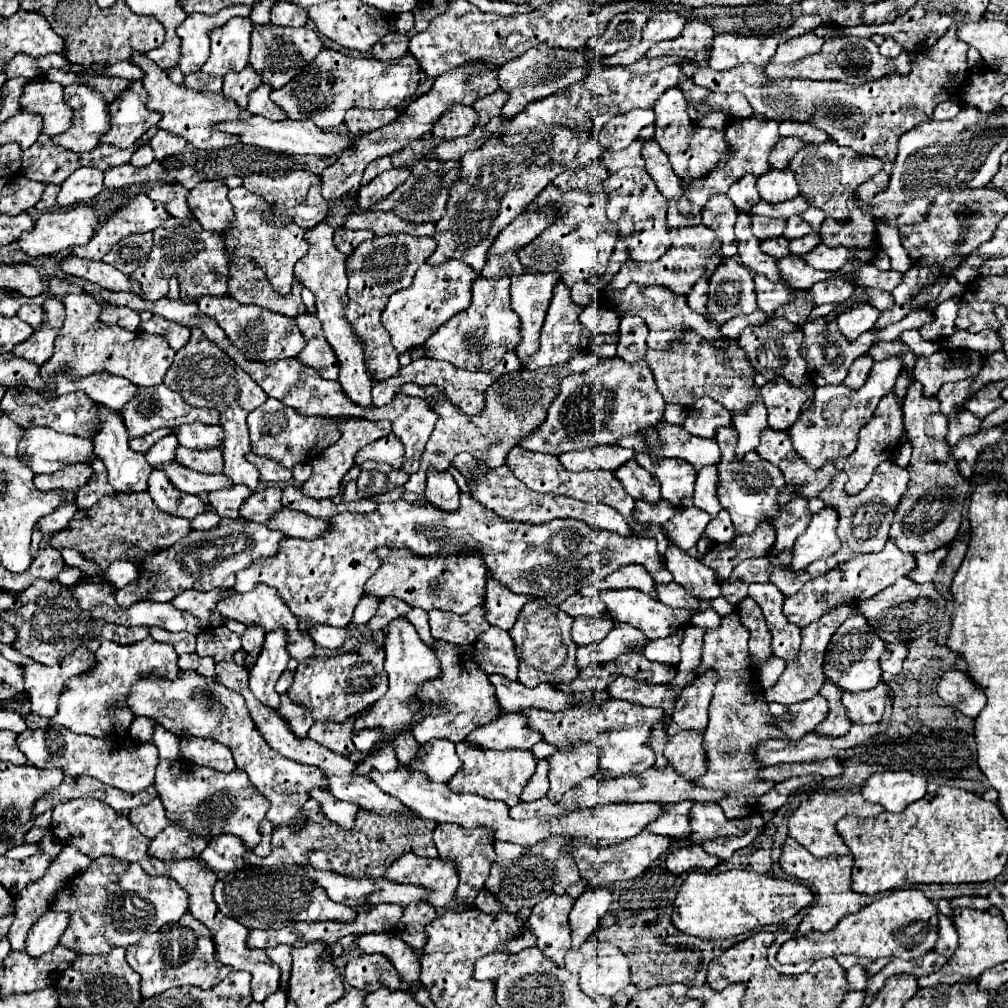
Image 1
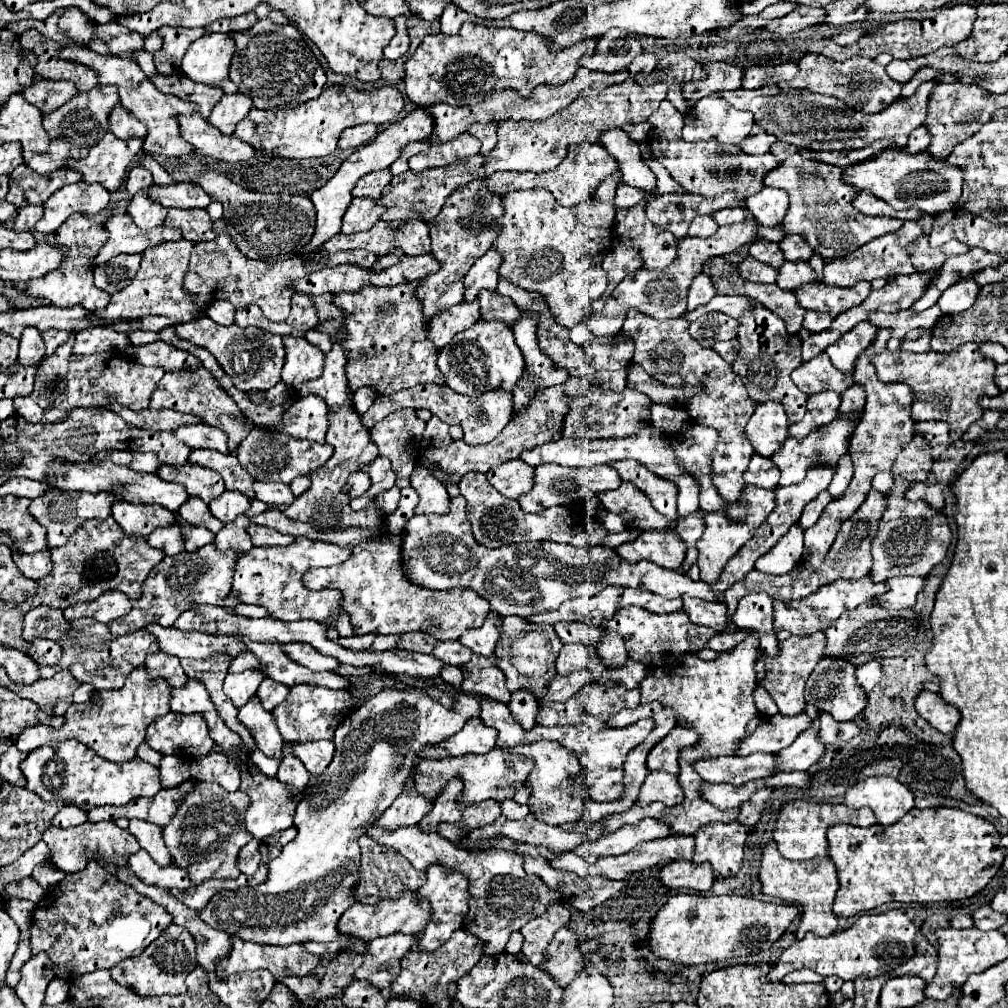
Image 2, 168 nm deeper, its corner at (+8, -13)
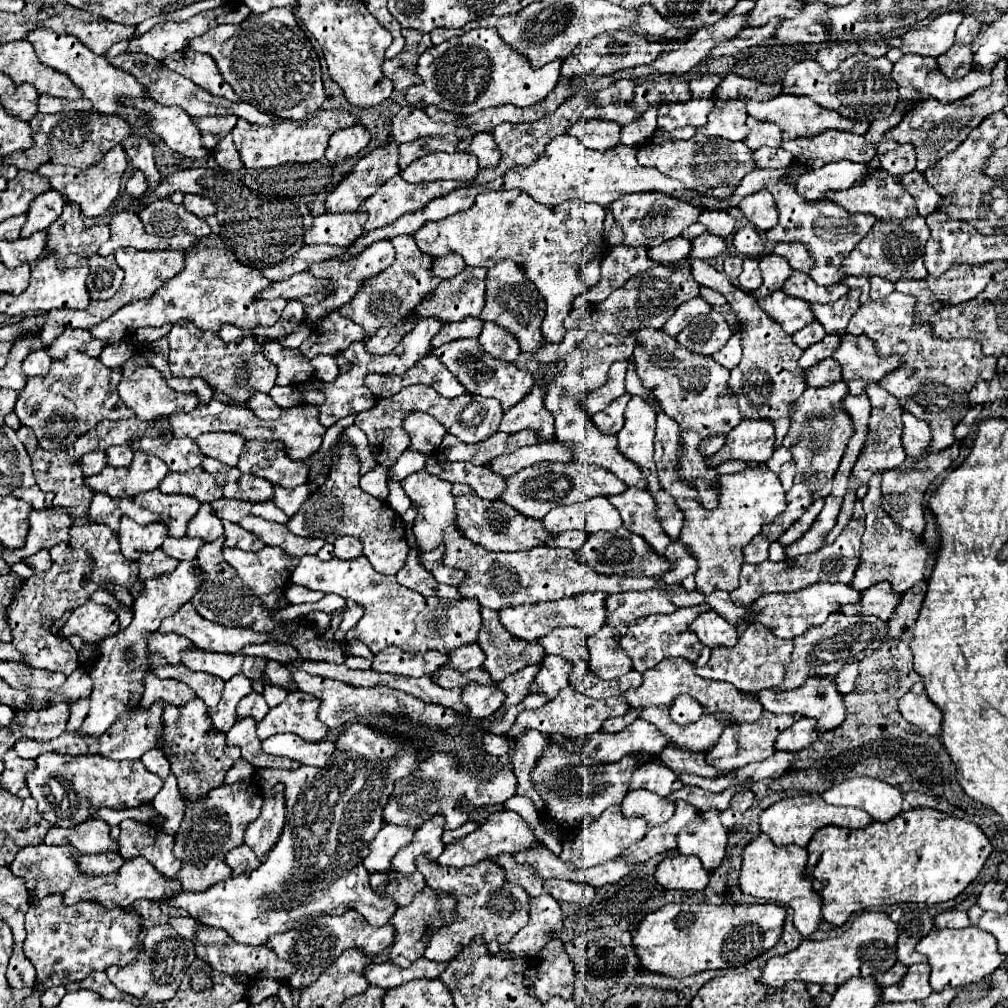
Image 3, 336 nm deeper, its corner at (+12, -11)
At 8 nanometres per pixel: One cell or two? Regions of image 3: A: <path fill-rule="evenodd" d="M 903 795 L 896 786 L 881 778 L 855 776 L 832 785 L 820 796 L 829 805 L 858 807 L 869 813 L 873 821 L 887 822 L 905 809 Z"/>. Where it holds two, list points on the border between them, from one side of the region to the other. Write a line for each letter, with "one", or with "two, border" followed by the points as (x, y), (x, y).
A: one

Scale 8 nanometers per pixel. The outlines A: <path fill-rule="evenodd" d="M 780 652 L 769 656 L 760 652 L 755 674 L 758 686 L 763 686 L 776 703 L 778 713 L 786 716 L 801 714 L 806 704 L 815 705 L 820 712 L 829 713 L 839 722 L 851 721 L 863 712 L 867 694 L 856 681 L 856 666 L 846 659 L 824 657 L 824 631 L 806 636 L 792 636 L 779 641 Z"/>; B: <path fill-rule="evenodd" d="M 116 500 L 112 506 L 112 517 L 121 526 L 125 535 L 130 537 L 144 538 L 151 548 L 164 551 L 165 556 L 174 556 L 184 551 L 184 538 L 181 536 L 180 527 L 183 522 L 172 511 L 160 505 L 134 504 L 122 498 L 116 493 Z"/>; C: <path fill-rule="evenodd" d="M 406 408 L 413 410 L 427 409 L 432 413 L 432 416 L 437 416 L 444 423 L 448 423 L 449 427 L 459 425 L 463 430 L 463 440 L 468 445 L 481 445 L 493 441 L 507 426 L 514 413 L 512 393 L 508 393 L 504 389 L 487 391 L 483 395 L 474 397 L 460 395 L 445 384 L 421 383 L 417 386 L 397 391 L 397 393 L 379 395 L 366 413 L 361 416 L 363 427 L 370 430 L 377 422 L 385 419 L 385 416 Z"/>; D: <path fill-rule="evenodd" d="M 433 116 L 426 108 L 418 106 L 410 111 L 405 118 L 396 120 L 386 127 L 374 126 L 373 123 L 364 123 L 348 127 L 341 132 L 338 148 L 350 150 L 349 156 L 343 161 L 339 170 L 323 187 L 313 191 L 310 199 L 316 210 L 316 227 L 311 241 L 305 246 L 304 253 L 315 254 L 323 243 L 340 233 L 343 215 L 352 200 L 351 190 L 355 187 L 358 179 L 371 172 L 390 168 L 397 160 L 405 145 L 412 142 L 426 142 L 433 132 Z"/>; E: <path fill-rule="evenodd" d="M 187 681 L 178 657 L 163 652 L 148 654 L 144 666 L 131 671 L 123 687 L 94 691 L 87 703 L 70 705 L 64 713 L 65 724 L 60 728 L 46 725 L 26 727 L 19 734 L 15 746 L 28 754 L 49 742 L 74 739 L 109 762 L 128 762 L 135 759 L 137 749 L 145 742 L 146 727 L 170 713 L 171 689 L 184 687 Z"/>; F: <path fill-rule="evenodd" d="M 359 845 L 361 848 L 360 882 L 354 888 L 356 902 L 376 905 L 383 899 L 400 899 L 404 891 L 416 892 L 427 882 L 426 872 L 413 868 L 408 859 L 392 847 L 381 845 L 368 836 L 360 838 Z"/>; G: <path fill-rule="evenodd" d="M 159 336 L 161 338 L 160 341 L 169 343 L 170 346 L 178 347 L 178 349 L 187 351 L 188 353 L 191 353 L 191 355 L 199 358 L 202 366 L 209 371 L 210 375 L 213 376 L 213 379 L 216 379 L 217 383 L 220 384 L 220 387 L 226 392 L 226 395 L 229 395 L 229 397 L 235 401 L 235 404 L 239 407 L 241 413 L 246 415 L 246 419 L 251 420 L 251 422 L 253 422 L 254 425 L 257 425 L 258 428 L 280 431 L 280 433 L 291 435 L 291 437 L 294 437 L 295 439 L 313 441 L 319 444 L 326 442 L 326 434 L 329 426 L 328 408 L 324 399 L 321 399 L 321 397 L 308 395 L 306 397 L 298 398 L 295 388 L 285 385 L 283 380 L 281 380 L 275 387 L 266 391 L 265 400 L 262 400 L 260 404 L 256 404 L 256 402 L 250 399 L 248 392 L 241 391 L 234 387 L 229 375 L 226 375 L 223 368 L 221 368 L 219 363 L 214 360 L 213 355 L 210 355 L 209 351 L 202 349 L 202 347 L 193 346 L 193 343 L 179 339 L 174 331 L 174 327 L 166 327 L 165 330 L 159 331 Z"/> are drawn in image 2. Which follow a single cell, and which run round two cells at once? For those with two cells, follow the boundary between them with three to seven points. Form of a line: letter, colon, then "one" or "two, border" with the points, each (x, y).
A: two, border (822, 657), (814, 665), (806, 678), (803, 690), (805, 704)
B: two, border (178, 521), (168, 526), (156, 528), (147, 539)
C: one
D: two, border (379, 128), (377, 134), (370, 141), (351, 151)
E: two, border (144, 665), (151, 677), (154, 679), (162, 678), (171, 688)
F: one
G: two, border (297, 397), (282, 413), (280, 421), (267, 428)

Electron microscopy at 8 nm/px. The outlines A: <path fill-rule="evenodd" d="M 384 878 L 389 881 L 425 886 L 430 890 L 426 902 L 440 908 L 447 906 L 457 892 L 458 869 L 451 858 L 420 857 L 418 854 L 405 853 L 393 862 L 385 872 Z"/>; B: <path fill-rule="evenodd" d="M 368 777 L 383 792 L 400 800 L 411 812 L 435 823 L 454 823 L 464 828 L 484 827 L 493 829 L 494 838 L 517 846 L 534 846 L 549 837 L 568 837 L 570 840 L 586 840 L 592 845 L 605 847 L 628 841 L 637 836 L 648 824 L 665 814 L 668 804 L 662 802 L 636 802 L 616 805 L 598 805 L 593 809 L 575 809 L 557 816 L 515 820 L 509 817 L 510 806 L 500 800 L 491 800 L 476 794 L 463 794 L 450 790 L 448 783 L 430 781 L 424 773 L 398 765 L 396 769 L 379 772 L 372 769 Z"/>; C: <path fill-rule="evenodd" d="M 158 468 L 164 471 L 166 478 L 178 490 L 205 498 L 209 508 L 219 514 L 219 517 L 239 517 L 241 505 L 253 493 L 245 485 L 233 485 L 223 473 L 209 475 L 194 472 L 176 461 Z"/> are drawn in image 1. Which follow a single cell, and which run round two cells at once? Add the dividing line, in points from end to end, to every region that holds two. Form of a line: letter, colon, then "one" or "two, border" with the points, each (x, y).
A: one
B: one
C: two, border (233, 485), (228, 488), (211, 491), (204, 497)

